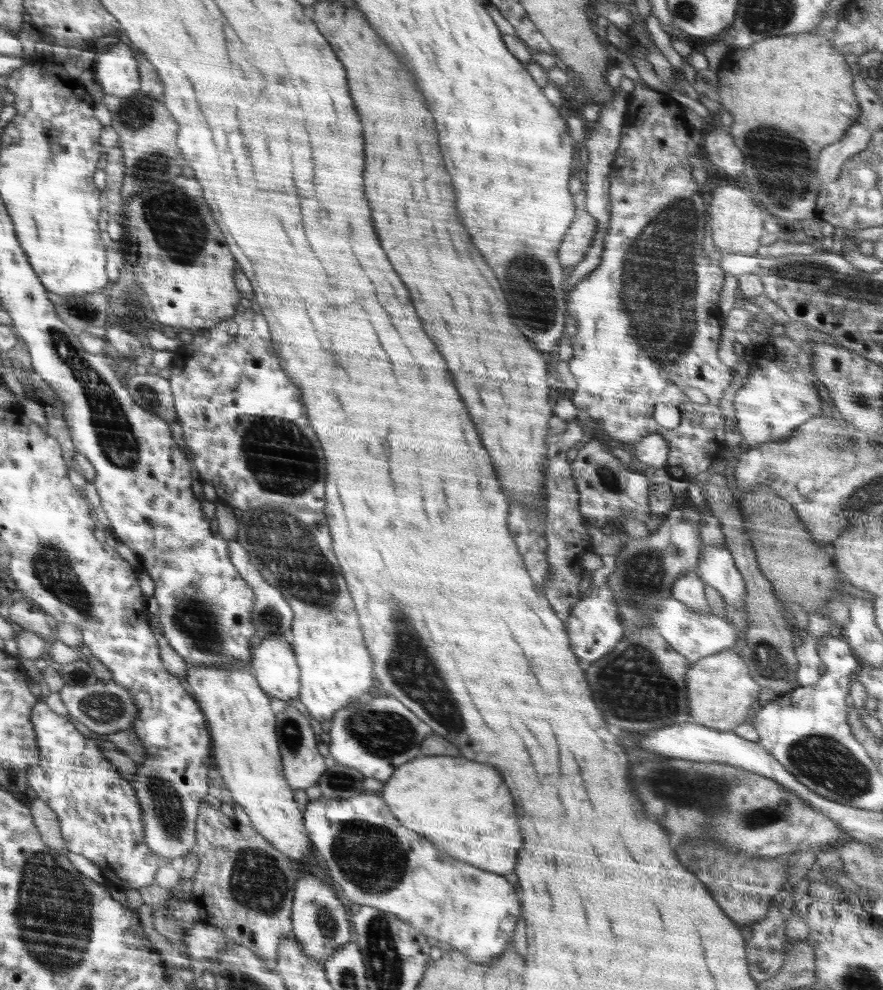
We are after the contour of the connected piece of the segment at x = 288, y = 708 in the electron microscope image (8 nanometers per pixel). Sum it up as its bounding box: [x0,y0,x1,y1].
[272,702,330,791]

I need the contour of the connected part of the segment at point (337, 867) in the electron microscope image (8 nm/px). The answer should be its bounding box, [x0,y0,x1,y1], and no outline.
[303,793,522,964]

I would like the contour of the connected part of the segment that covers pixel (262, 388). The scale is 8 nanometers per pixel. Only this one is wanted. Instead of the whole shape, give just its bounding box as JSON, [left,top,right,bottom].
[169,309,326,511]

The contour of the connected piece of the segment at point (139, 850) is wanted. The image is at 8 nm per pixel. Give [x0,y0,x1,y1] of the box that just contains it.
[28,701,160,891]

